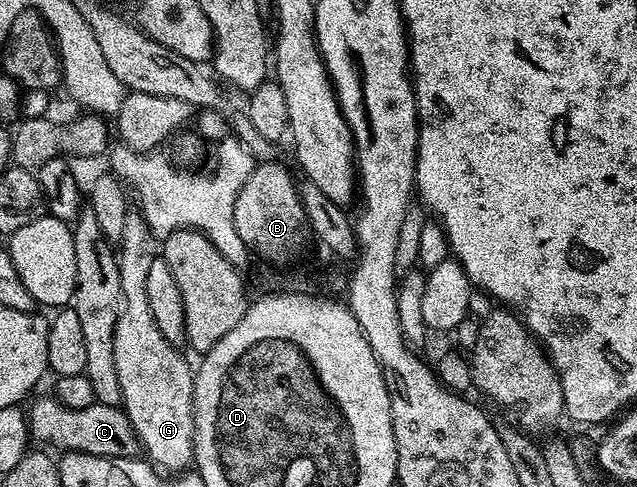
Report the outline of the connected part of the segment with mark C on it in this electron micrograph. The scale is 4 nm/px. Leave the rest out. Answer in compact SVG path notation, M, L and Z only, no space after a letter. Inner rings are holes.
M54 396L39 397L29 408L29 433L32 438L40 441L40 446L50 447L52 450L66 451L68 453L88 453L98 457L133 457L140 452L141 442L139 434L135 432L133 423L129 423L127 414L119 405L94 404L80 409L65 407Z

